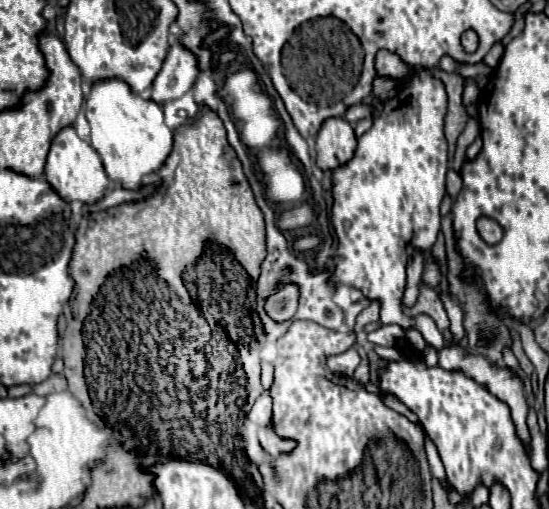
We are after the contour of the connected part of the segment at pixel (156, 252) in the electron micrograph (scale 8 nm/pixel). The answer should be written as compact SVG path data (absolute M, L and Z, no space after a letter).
M208 107L198 111L198 119L192 125L184 125L174 133L174 149L162 165L162 179L164 185L154 197L88 215L84 223L78 225L72 263L68 265L74 281L70 297L74 321L84 321L96 291L100 291L100 283L104 283L112 271L120 271L122 261L124 267L132 267L138 259L156 263L156 275L180 297L188 297L182 273L202 257L208 241L228 247L252 281L258 279L260 265L266 257L264 215L254 201L234 149L226 141L222 121Z

